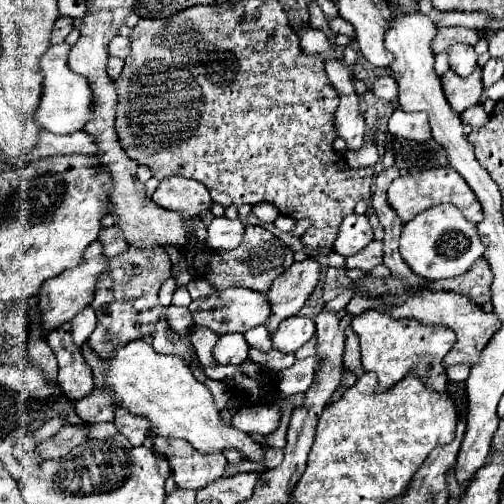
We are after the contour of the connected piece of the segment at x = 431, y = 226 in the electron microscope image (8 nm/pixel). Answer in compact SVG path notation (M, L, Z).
M435 205L421 211L409 223L405 223L399 241L401 257L411 267L411 271L419 277L433 281L459 277L461 273L467 273L469 267L479 257L483 257L483 249L485 247L481 247L475 223L467 221L463 213L453 205Z

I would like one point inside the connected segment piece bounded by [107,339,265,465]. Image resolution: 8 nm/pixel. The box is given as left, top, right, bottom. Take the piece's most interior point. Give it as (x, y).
(162, 388)

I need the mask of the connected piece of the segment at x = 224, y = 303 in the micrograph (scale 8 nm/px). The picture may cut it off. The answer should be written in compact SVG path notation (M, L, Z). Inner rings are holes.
M231 287L231 289L223 289L223 291L215 291L209 297L203 299L195 299L189 305L189 311L193 315L195 325L203 325L209 327L211 331L223 335L223 333L245 333L257 325L265 325L269 315L271 315L271 305L265 297L265 293L257 293L253 289L239 289L239 287Z

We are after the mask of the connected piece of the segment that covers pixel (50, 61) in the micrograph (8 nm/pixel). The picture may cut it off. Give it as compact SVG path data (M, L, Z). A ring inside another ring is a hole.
M67 43L51 45L47 49L47 53L41 57L41 69L45 75L45 83L43 83L43 97L41 97L41 103L37 107L35 119L43 129L57 133L57 135L81 131L91 119L95 119L93 91L91 91L85 77L81 77L69 69L69 65L67 65L69 49L71 47Z

